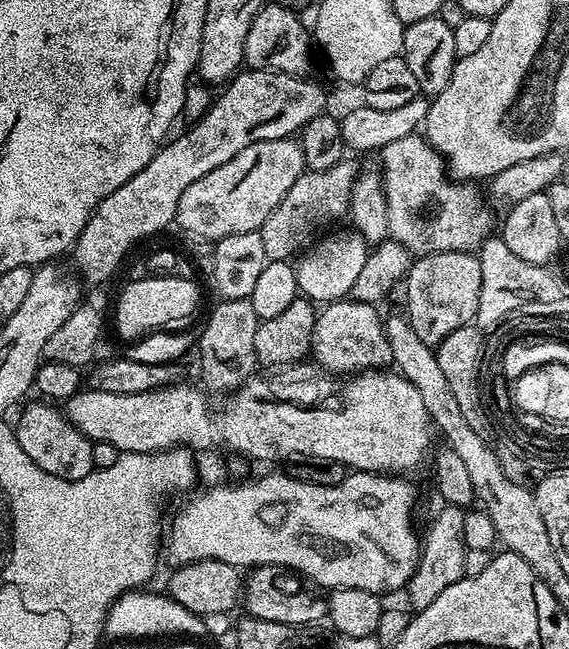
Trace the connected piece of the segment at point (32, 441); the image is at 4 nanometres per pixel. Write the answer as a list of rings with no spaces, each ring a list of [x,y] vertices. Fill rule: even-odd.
[[[25,403],[19,409],[20,421],[15,421],[14,424],[18,446],[26,450],[26,455],[29,456],[30,462],[34,462],[34,466],[42,466],[42,470],[46,470],[46,474],[54,474],[54,478],[86,478],[86,474],[94,471],[93,441],[87,440],[55,403],[39,403]]]

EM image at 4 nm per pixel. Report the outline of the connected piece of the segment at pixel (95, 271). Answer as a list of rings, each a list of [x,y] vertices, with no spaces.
[[[267,68],[237,72],[231,80],[227,81],[223,89],[225,92],[213,99],[205,116],[186,130],[189,132],[184,132],[181,136],[173,135],[156,151],[154,158],[150,158],[150,162],[146,162],[146,166],[142,166],[142,170],[138,170],[134,178],[130,178],[130,182],[118,186],[114,194],[110,194],[96,207],[74,245],[76,264],[81,272],[79,275],[92,284],[100,284],[103,280],[110,279],[115,274],[116,267],[123,262],[124,255],[139,240],[158,235],[167,224],[171,225],[175,221],[178,198],[182,198],[182,193],[193,182],[198,182],[198,178],[206,178],[210,170],[222,166],[222,162],[230,162],[234,154],[242,154],[242,150],[246,150],[246,146],[254,142],[286,140],[295,137],[311,120],[321,115],[327,109],[324,107],[328,104],[328,96],[324,93],[322,85],[308,79],[307,75],[282,74]]]

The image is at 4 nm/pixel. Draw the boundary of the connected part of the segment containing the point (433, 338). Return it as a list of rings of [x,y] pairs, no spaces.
[[[431,252],[411,261],[403,281],[404,296],[408,299],[406,315],[414,334],[433,346],[446,334],[454,334],[462,326],[473,323],[478,310],[478,294],[482,294],[482,266],[479,255],[470,252]]]

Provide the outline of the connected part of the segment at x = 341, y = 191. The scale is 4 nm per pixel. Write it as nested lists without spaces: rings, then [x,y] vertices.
[[[342,159],[334,166],[330,166],[330,170],[313,172],[306,170],[298,178],[298,182],[294,182],[294,186],[286,190],[286,198],[282,198],[278,206],[274,206],[270,218],[266,218],[266,222],[259,230],[268,261],[288,260],[295,257],[316,236],[314,235],[316,228],[324,228],[327,224],[345,219],[349,215],[351,186],[355,182],[358,171],[357,165],[352,165],[350,160]]]

